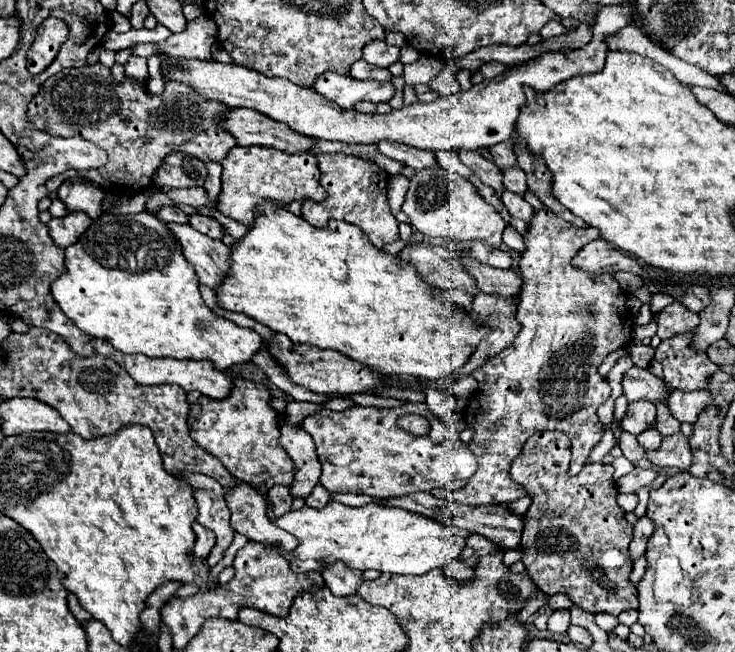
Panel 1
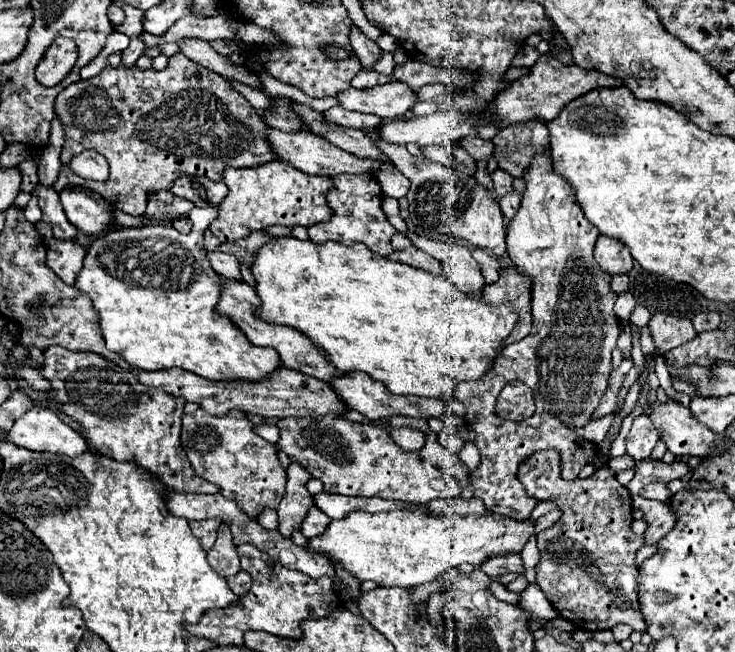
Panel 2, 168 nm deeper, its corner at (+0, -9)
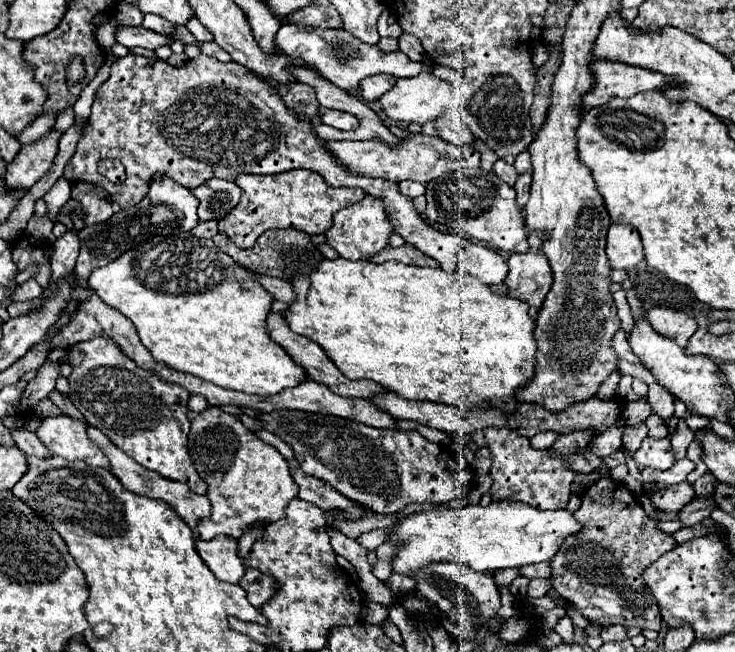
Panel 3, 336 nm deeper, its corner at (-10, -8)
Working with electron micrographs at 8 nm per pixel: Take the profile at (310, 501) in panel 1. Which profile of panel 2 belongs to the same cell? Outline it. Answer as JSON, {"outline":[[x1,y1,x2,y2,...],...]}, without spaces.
{"outline":[[311,507,305,521,301,523,301,533,305,537,315,537,321,535,325,531,325,525,329,523,329,517,325,517,325,513,321,513,321,509]]}

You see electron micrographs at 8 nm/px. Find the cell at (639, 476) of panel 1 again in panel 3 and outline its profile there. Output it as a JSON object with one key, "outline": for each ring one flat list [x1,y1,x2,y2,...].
{"outline":[[689,482,675,484,671,488,655,492,651,500,661,512,679,512,679,508,687,506,693,500,693,486]]}

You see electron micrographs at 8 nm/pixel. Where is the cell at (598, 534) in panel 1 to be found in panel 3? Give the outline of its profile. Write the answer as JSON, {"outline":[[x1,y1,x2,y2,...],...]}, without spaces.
{"outline":[[601,478,597,486,589,486,583,492,583,504,573,516,585,528,569,536,551,560,551,584,557,594,593,624,621,624,659,632,659,606,643,584,643,570,677,546,673,536,661,532,655,520,647,518,635,496,611,478]]}

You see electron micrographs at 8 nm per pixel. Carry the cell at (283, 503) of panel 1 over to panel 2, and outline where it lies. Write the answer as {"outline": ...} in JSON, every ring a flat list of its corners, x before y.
{"outline":[[265,509,265,513,261,513,257,517,257,521,261,523,261,527,265,529,277,529,277,513,273,509]]}

